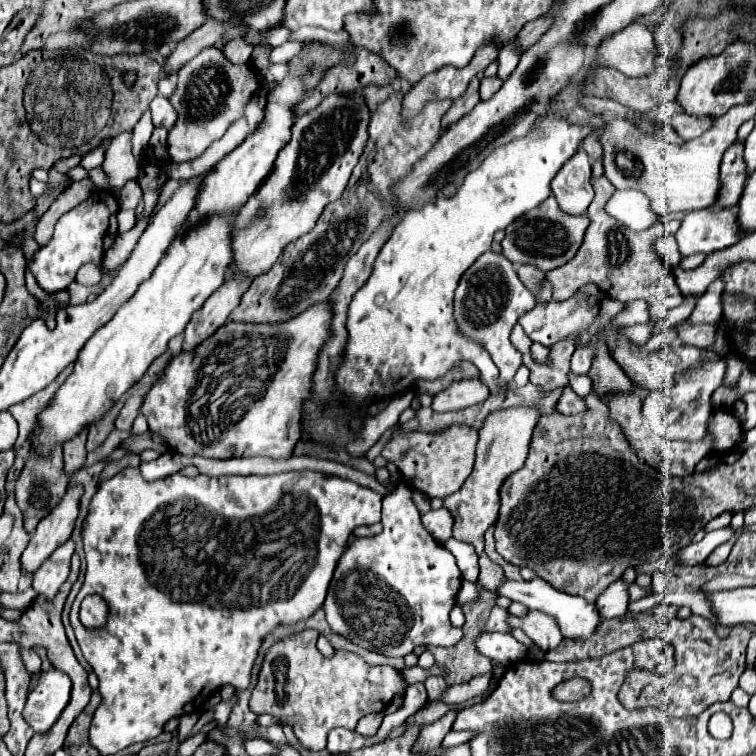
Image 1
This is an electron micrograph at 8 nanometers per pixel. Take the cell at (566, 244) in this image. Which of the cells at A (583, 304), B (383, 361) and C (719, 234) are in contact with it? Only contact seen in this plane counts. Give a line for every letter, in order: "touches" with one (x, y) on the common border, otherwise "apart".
A: apart
B: touches (527, 211)
C: apart

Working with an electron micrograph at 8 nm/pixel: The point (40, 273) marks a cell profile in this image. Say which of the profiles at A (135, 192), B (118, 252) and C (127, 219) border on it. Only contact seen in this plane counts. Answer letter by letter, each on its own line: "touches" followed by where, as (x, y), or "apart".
A: touches (117, 199)
B: touches (109, 248)
C: touches (116, 220)

